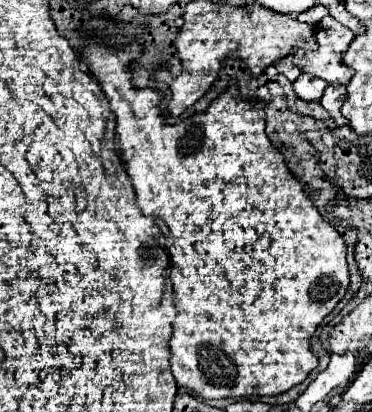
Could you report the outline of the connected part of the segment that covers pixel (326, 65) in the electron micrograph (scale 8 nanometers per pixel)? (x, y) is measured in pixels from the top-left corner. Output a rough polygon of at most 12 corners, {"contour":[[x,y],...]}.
{"contour":[[332,16],[316,28],[320,48],[298,50],[294,64],[328,84],[346,86],[354,70],[344,52],[354,34]]}

